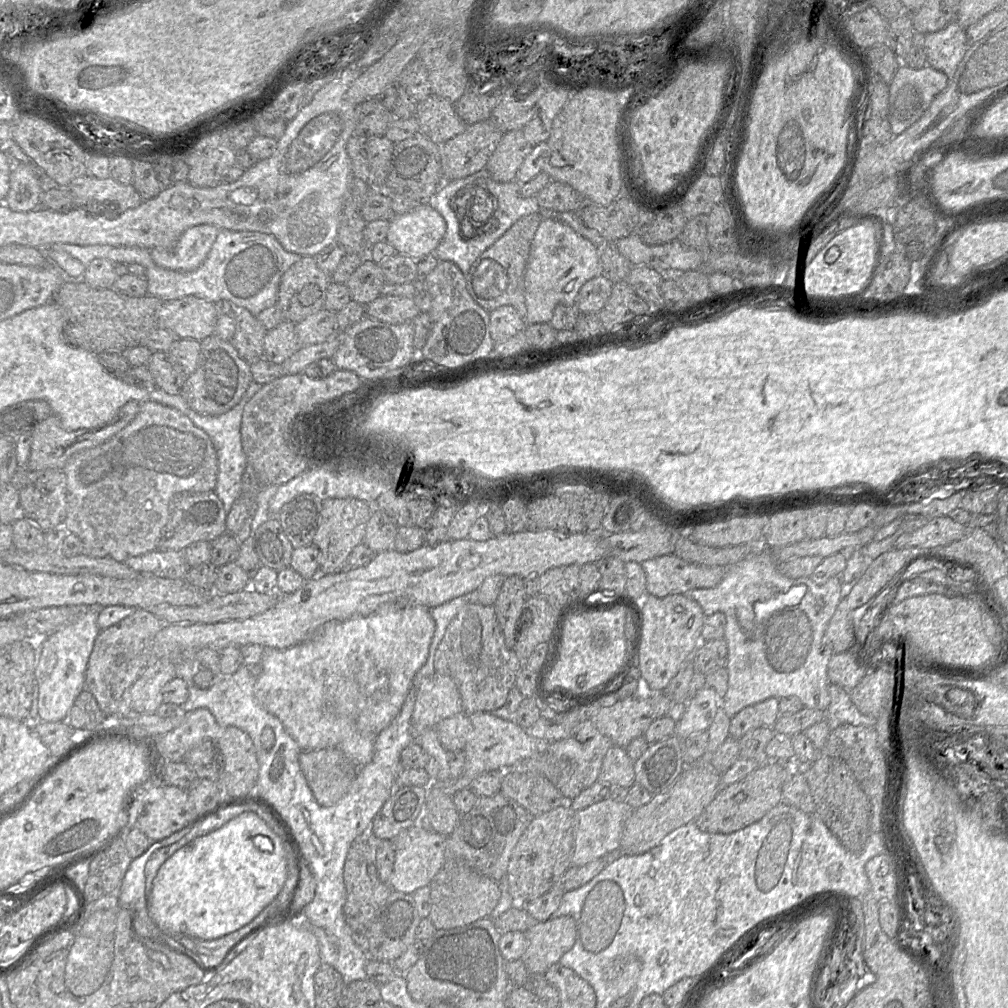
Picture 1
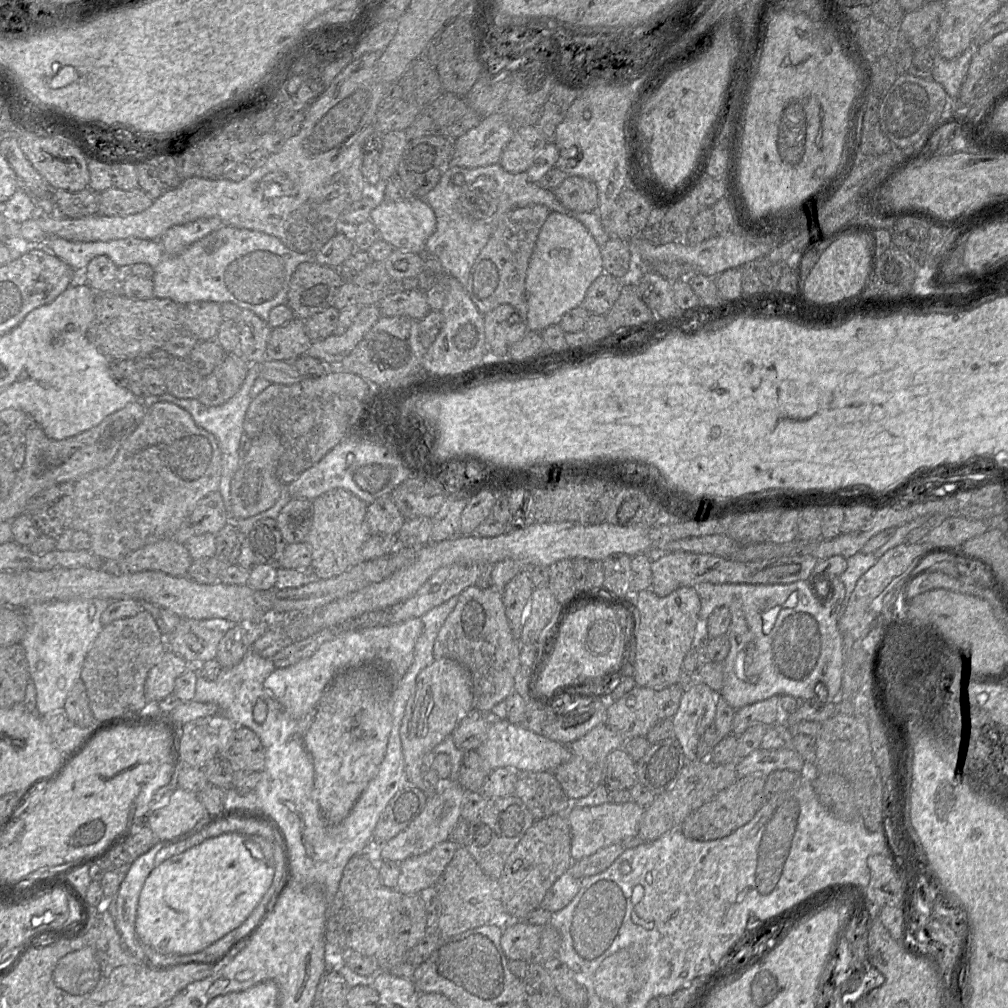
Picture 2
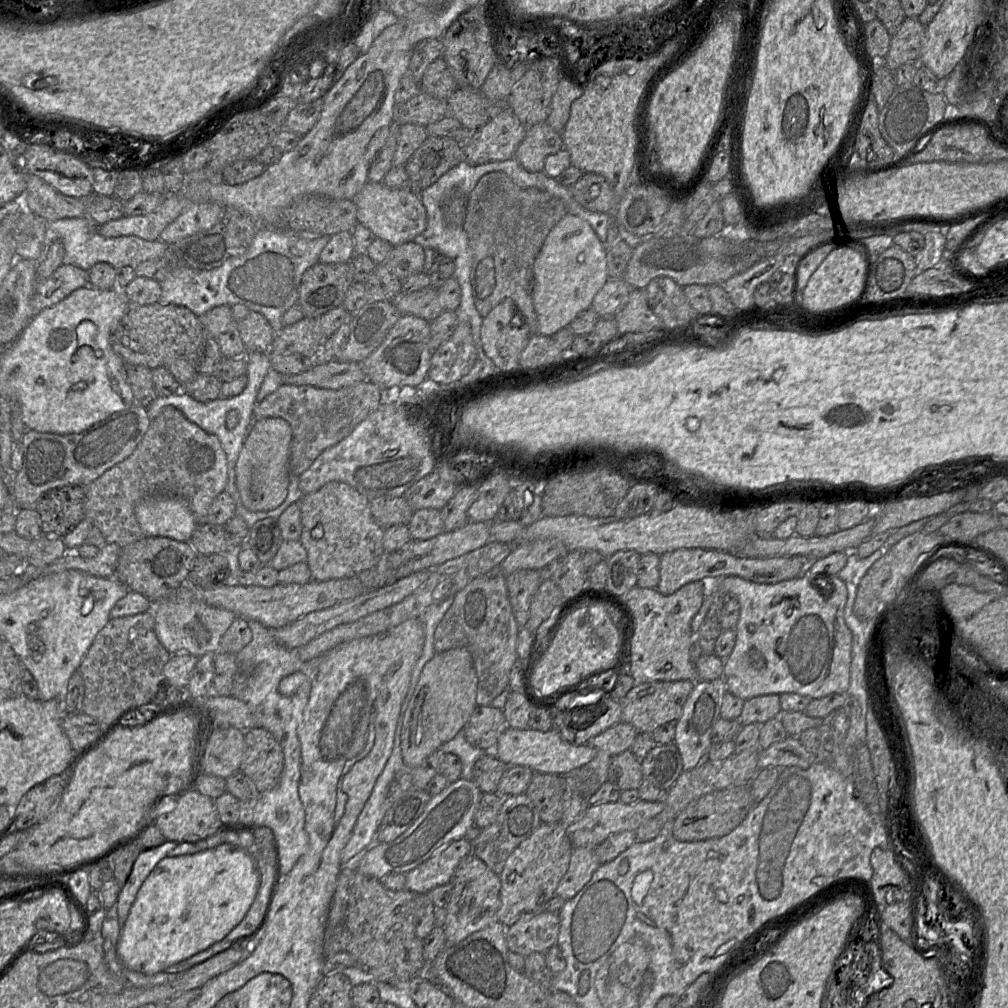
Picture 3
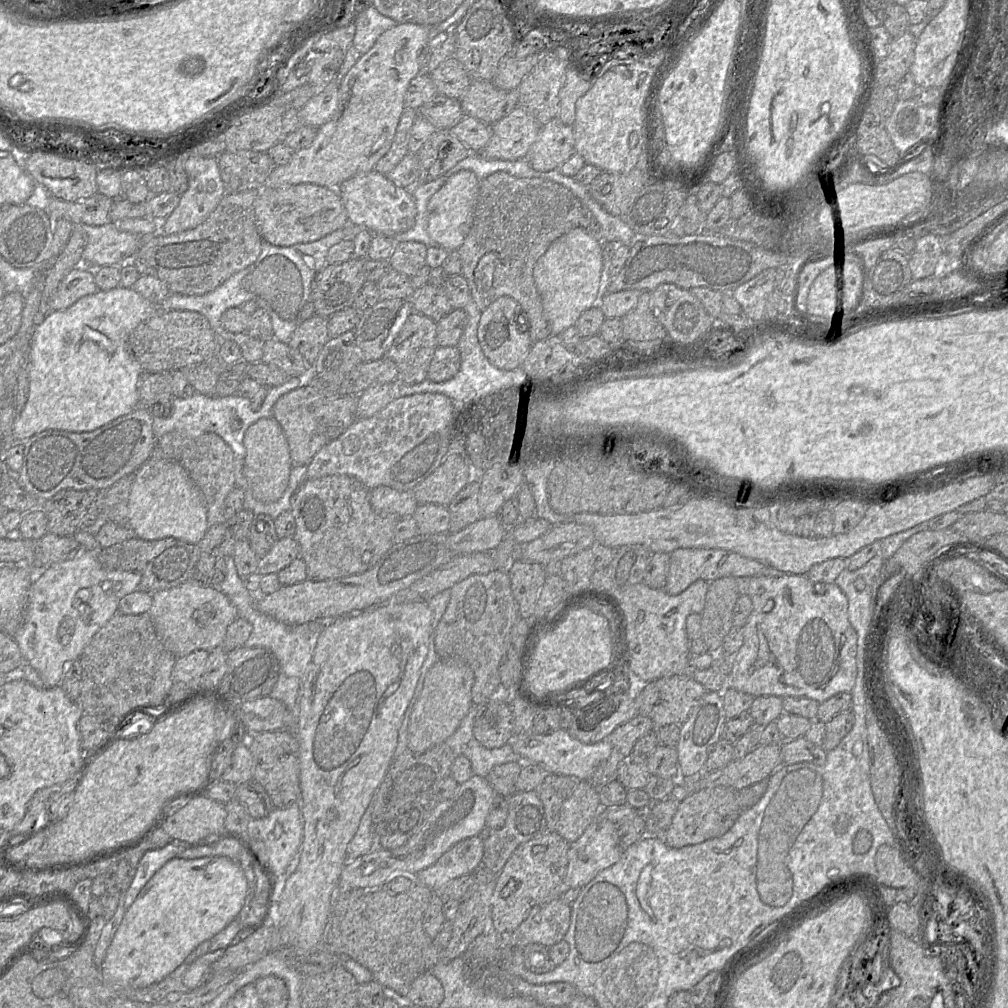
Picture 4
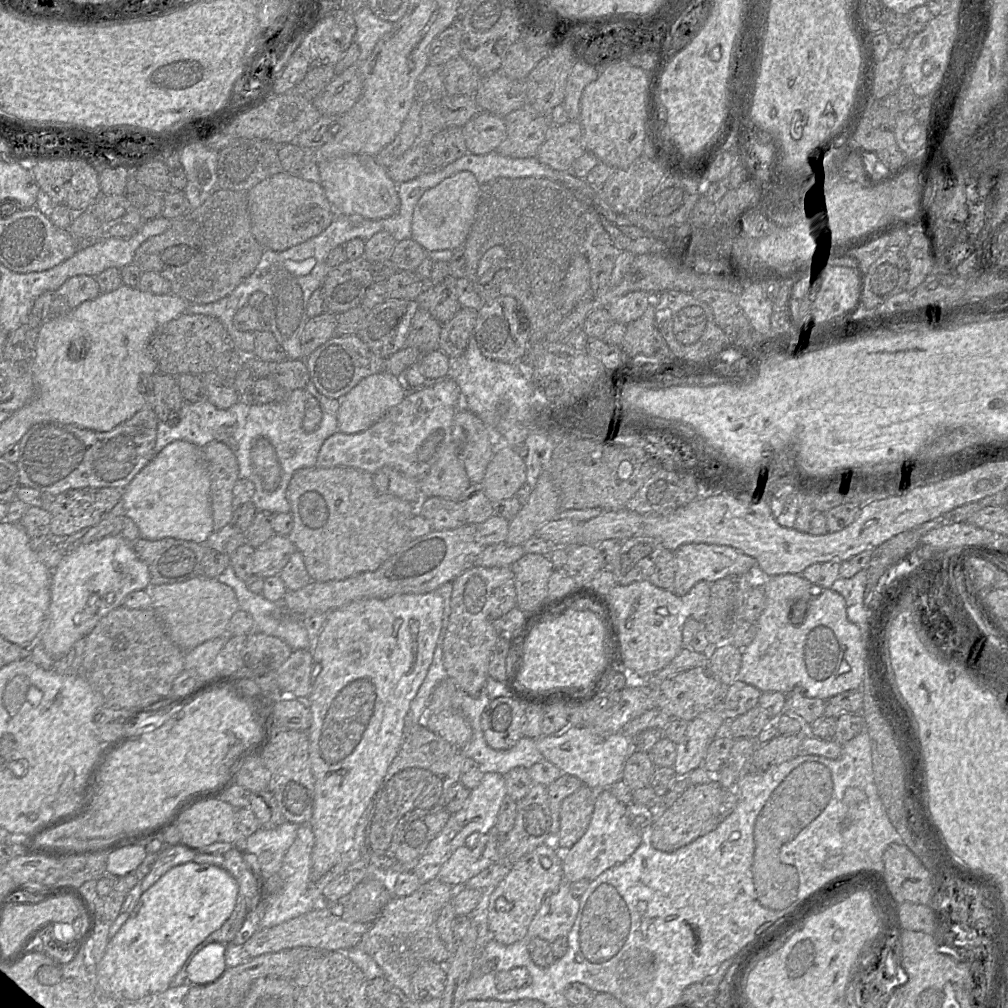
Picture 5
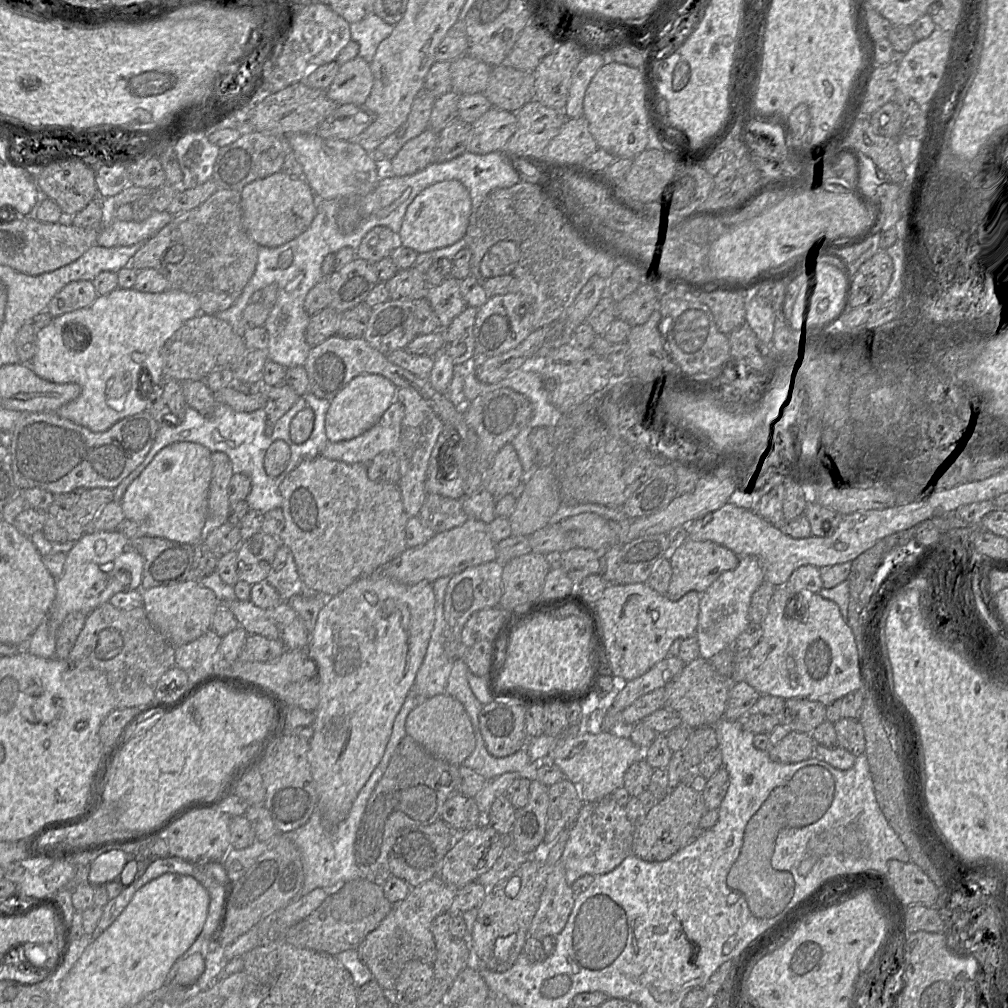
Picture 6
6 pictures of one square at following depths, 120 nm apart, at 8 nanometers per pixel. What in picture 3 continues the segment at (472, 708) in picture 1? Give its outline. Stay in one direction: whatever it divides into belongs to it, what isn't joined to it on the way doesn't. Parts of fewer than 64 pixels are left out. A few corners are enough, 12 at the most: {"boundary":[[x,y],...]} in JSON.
{"boundary":[[506,576],[454,595],[434,649],[465,648],[477,706],[508,689],[520,626]]}

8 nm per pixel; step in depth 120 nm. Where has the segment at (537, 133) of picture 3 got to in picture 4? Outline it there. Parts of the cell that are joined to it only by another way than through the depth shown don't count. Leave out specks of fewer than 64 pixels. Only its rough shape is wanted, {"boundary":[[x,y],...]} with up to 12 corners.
{"boundary":[[540,126],[526,160],[534,170],[559,169],[574,153],[572,126]]}

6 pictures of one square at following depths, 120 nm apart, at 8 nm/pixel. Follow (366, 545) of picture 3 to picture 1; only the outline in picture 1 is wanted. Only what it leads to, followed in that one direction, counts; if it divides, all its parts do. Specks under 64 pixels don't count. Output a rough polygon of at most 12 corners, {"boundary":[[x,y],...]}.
{"boundary":[[322,500],[319,574],[347,568],[374,505]]}

